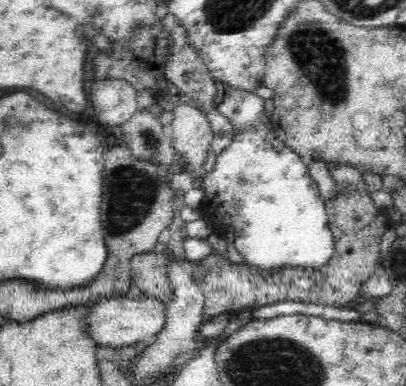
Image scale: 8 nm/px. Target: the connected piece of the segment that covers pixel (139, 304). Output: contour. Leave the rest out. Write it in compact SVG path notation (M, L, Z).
M125 296L116 298L102 298L100 303L90 307L90 317L87 317L89 335L98 345L110 347L124 347L134 345L140 339L148 339L156 335L165 324L166 302L156 298L142 297L142 301L132 301Z

